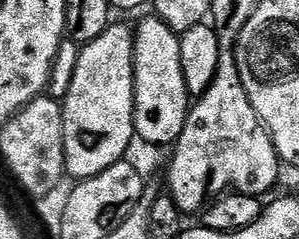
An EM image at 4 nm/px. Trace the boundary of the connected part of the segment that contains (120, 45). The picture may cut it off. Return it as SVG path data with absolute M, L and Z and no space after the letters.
M108 23L107 29L97 38L93 38L87 44L82 45L78 49L79 57L75 60L75 69L71 72L71 85L67 88L67 97L62 97L61 107L63 110L63 167L68 177L72 176L72 181L88 180L97 174L101 174L101 170L105 170L109 166L113 166L118 160L124 159L128 154L127 147L130 146L131 140L135 136L135 123L133 122L133 110L135 109L135 46L133 32L130 27L126 28L123 24Z

